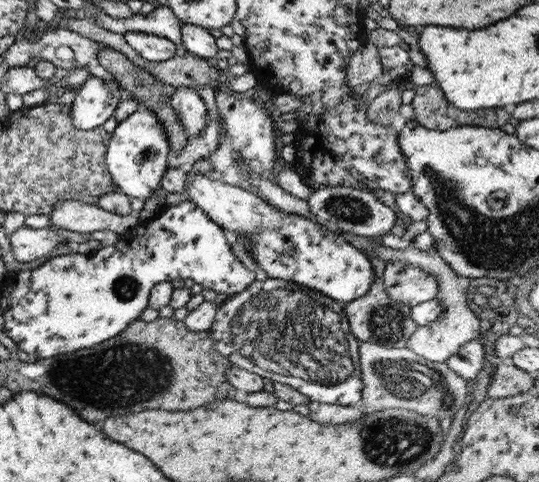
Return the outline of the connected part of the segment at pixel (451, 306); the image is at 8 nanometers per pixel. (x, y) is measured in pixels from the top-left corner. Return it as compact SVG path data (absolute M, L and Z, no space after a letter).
M358 236L359 246L363 252L377 256L383 263L403 262L427 272L437 281L438 294L436 301L442 306L443 312L432 323L425 327L417 327L413 334L406 340L406 347L419 357L429 360L429 362L445 362L449 356L453 356L466 342L478 338L479 320L475 317L465 303L468 294L466 293L465 279L454 273L436 254L433 246L425 250L418 250L407 247L403 250L391 250L384 248L382 244L371 244L369 236Z

